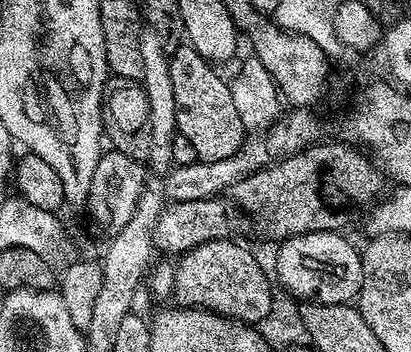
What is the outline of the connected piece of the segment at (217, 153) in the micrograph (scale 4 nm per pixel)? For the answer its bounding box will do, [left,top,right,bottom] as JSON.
[169,43,247,162]

